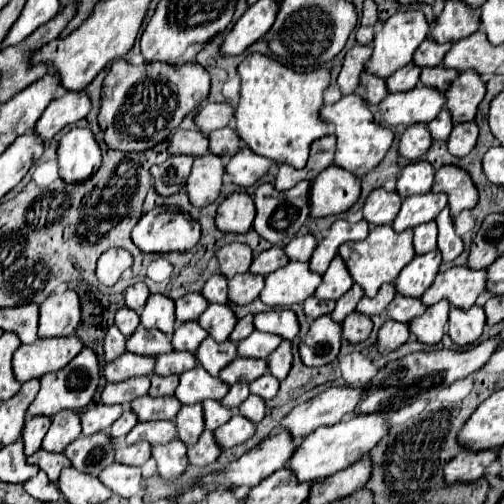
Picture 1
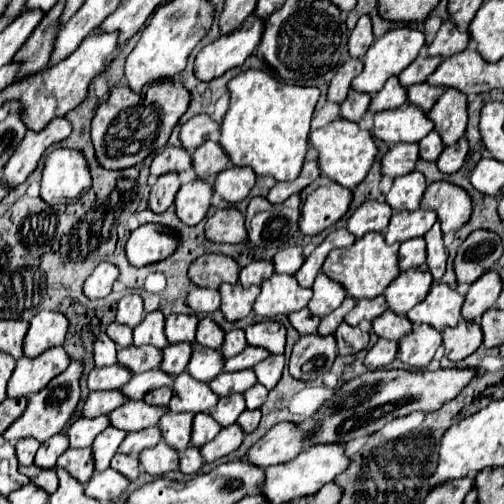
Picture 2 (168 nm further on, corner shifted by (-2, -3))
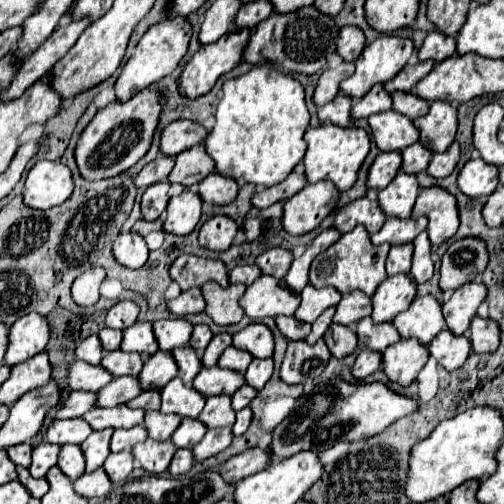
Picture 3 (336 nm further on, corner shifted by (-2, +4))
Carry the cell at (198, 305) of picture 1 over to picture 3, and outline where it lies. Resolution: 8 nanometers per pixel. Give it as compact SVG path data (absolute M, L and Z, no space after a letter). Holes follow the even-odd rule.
M165 319L153 323L153 335L161 351L171 351L175 347L187 345L191 331L193 327L185 319Z

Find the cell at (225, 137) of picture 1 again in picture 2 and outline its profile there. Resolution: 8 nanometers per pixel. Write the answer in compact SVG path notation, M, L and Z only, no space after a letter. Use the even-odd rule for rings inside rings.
M207 140L195 150L193 166L195 166L195 172L199 178L209 180L229 166L229 156L227 156L227 152L223 152L223 148L221 148L221 144L217 144L217 140Z

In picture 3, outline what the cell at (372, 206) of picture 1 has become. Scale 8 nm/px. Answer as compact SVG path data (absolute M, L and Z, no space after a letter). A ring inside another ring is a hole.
M361 197L357 201L347 203L345 207L341 207L333 219L333 227L339 229L339 233L347 233L351 231L355 225L365 225L367 233L373 235L377 233L383 223L385 223L385 213L381 213L381 209L377 207L377 201L371 201L367 197Z

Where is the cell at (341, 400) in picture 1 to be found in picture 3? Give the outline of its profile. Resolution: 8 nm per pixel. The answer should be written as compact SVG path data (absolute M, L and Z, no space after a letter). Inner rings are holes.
M247 449L241 455L231 457L219 469L221 477L229 485L237 485L241 479L259 473L267 465L267 449Z

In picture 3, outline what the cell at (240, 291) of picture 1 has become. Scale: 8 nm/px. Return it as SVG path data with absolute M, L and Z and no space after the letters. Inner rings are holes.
M207 283L201 287L205 299L205 313L213 319L215 325L233 325L243 317L243 309L239 309L239 297L245 293L245 285L229 285L227 289Z

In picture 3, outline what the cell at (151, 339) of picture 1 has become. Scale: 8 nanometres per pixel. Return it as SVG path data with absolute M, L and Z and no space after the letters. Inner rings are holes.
M117 349L117 351L105 353L99 365L105 371L109 371L113 377L135 375L143 367L143 357L139 357L139 353L123 353Z

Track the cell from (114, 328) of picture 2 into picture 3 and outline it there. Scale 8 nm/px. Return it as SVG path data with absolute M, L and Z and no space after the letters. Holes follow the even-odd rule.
M101 329L99 331L99 341L103 345L103 351L115 351L119 349L119 341L123 339L123 333L119 329Z

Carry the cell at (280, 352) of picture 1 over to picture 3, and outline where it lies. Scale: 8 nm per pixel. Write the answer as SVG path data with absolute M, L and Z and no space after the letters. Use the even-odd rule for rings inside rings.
M253 359L245 371L245 383L261 391L273 373L273 359Z

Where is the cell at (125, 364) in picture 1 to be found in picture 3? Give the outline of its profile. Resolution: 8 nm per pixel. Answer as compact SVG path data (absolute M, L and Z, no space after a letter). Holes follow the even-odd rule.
M73 361L69 365L69 375L67 375L67 387L69 389L83 389L83 391L93 391L101 389L111 381L111 373L103 373L99 365L87 365L85 361Z

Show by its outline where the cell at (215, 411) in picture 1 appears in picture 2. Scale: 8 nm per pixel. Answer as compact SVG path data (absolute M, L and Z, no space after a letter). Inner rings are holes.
M199 412L199 414L195 414L195 420L193 420L191 444L201 448L201 446L207 444L209 440L213 440L219 432L221 432L221 426L215 424L215 420L211 420L209 412Z

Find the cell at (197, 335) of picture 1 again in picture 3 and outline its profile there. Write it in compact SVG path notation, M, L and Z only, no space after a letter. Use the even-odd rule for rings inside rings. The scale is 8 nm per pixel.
M157 351L143 363L143 369L137 375L137 381L141 391L149 391L149 389L161 391L163 385L167 385L167 381L171 381L175 375L177 375L175 361L171 361L171 353Z

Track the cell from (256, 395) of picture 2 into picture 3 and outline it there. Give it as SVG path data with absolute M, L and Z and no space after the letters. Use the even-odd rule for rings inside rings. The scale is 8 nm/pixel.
M241 385L241 387L237 389L237 393L233 395L231 407L233 407L235 411L243 409L243 407L247 407L247 405L253 401L253 397L255 397L255 395L257 395L257 391L253 391L249 385Z

